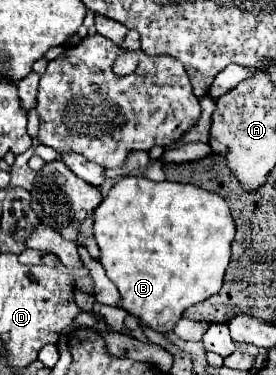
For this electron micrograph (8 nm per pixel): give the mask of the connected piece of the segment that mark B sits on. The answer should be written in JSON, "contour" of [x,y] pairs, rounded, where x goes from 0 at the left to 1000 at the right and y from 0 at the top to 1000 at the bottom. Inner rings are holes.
{"contour":[[[442,472],[384,520],[384,531],[362,541],[362,552],[341,563],[341,637],[362,659],[362,701],[384,717],[384,739],[420,760],[428,781],[435,781],[435,803],[428,819],[449,824],[464,840],[493,845],[507,867],[551,872],[558,883],[580,888],[616,888],[630,883],[630,867],[659,851],[659,840],[674,835],[681,819],[783,787],[812,755],[812,723],[826,712],[833,696],[833,648],[848,637],[848,584],[833,573],[826,547],[812,541],[804,525],[783,525],[775,515],[739,515],[739,504],[710,504],[703,493],[652,493],[652,488],[616,488],[616,483],[587,483],[587,488],[558,488],[536,483],[522,472]]]}

